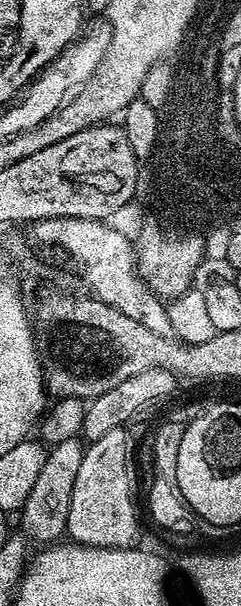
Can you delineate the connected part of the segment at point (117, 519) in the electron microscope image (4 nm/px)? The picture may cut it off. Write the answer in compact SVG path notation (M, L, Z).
M127 427L115 428L102 434L85 447L78 478L74 478L74 494L70 494L70 514L66 536L69 541L85 544L87 548L130 548L140 536L140 520L132 501L132 448L128 445Z

